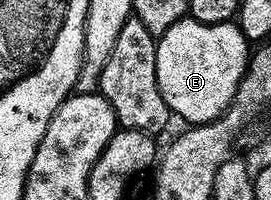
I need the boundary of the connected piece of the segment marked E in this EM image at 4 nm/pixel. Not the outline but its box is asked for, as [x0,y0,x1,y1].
[155,17,249,125]

